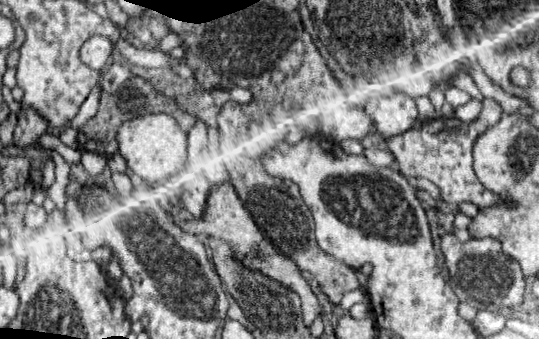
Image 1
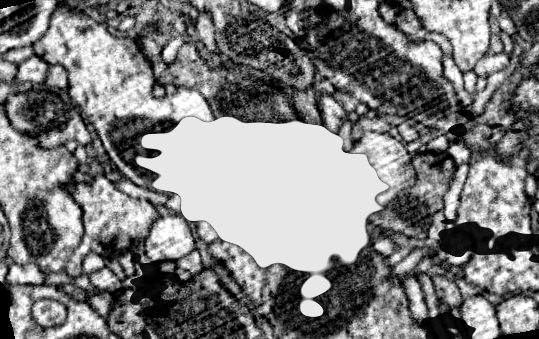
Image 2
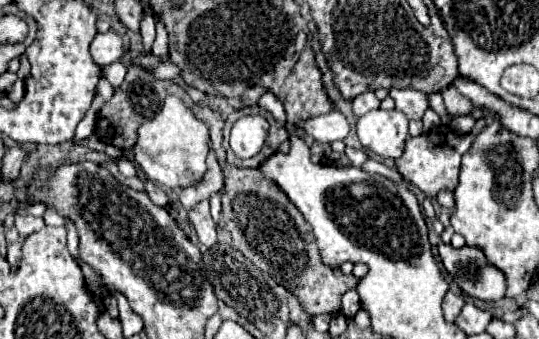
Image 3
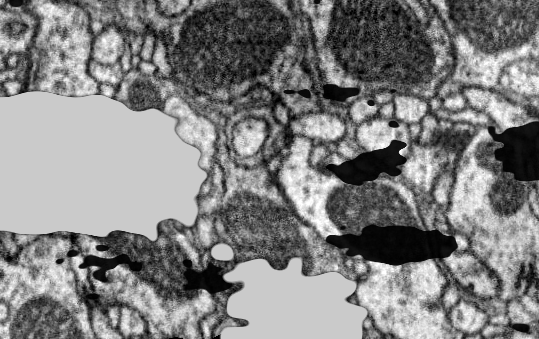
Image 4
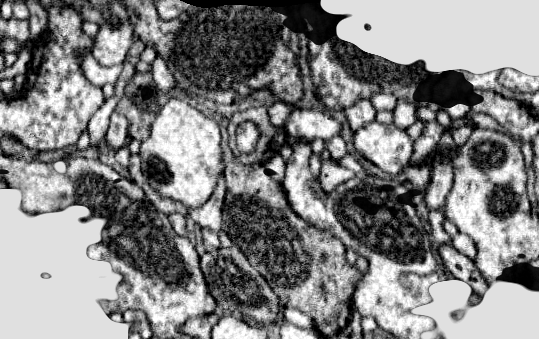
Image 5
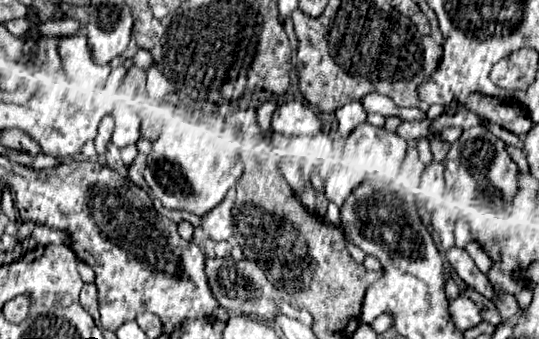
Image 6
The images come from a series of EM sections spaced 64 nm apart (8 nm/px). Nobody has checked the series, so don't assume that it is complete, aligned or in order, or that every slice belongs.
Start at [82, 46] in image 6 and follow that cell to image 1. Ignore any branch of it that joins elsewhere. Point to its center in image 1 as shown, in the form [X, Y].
[119, 75]

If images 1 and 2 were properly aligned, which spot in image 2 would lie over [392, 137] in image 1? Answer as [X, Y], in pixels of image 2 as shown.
[163, 225]

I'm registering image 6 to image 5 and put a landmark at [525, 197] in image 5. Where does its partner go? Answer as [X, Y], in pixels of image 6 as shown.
[518, 196]

